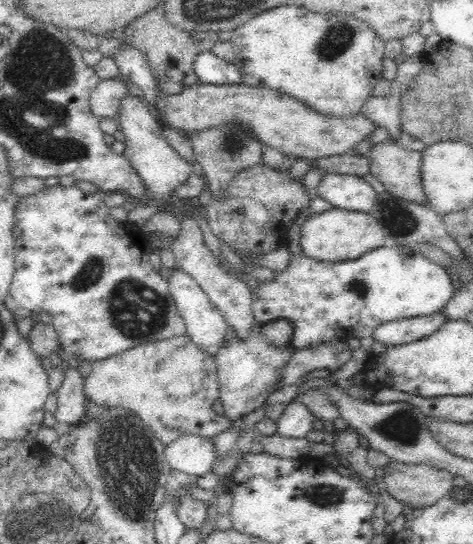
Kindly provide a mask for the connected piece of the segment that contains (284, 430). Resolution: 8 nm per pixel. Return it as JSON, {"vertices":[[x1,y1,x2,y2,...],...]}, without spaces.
{"vertices":[[299,399,292,400,286,404,286,409,276,421,275,434,290,438,305,437,313,430,312,422,315,419]]}

